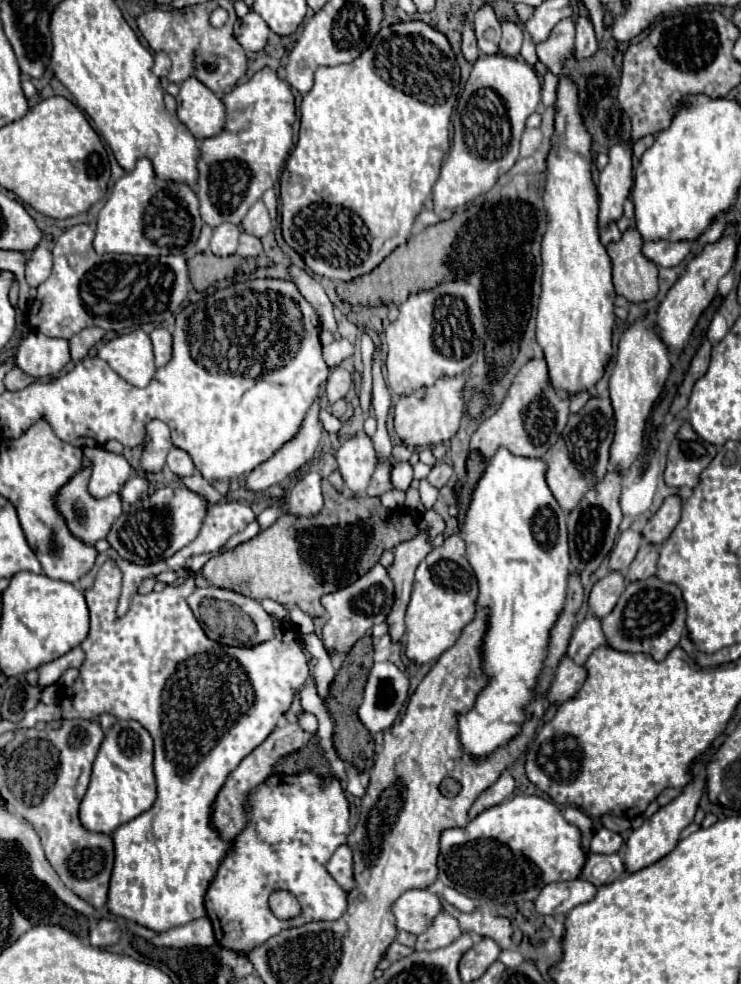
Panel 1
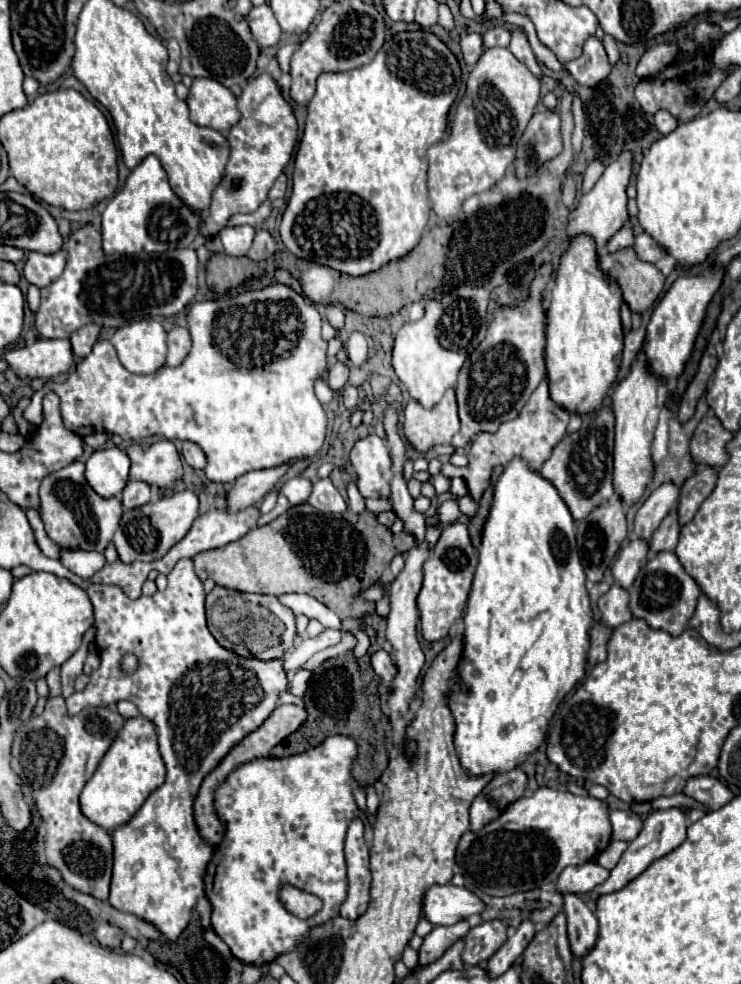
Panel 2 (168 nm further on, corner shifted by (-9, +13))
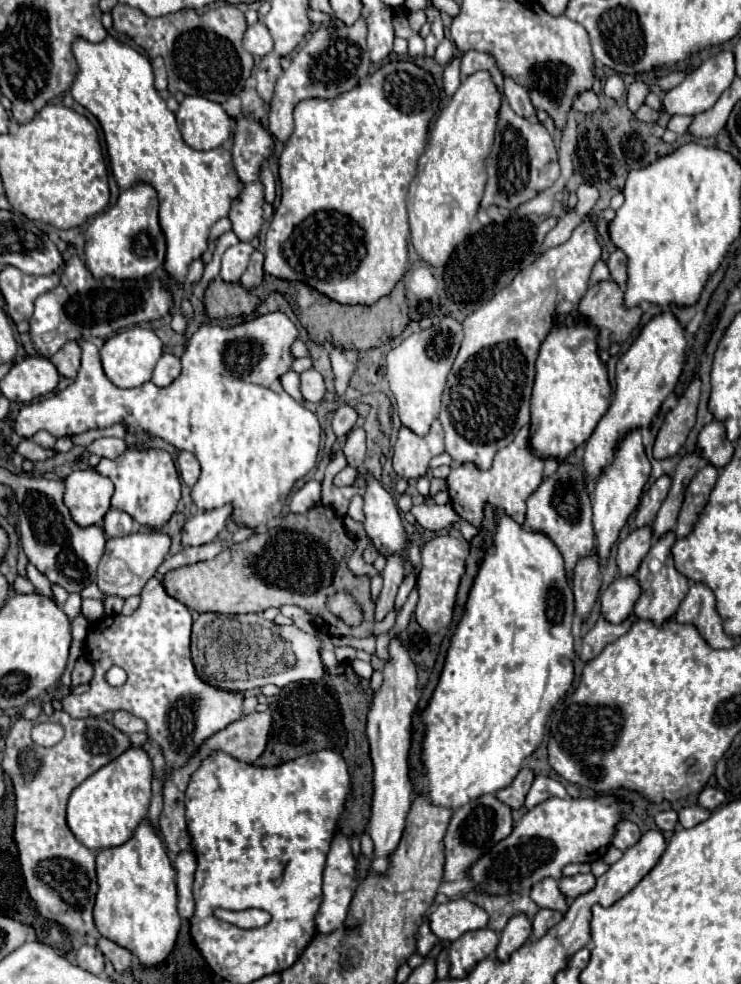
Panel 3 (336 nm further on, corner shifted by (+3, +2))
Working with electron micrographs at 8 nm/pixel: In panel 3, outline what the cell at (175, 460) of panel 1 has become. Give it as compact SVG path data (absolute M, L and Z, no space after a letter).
M181 451L177 463L179 463L181 479L185 481L185 485L193 487L197 483L197 479L199 479L199 473L201 473L201 465L199 465L197 457L193 453L189 453L189 451Z

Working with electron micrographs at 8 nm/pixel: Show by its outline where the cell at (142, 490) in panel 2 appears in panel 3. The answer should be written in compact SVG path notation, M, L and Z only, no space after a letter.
M109 511L103 521L103 531L107 537L123 537L123 535L129 535L131 530L136 532L136 525L138 523L131 517L127 517L127 513Z

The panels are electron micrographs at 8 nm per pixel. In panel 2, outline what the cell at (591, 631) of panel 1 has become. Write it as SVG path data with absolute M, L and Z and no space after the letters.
M611 586L609 592L605 592L599 598L599 612L601 612L601 624L607 628L617 628L631 620L631 612L627 610L627 590L621 586Z

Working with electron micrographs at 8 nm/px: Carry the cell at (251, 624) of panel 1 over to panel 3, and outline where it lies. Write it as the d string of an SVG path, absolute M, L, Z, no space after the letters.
M201 613L193 621L193 633L191 633L191 659L195 663L195 669L199 677L223 691L229 693L245 693L263 685L277 685L285 687L289 683L297 681L319 681L325 673L321 663L321 647L323 637L315 633L305 633L295 625L289 627L277 627L273 621L265 621L261 615L247 613L247 615L217 615L217 613Z

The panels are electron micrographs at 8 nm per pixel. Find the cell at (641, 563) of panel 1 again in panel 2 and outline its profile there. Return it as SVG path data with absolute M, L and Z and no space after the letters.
M671 510L669 516L661 522L661 526L655 530L653 538L649 540L649 550L651 554L659 554L659 552L671 552L677 546L677 538L679 538L679 522L677 522L677 512Z

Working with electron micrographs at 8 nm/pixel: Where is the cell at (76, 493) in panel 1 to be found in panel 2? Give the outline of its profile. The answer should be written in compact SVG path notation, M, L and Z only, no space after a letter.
M79 460L71 466L65 466L63 470L57 470L55 474L49 474L41 482L39 498L41 520L49 538L59 546L69 548L103 552L113 540L113 534L119 526L119 518L123 514L123 504L119 498L103 498L89 486L89 482L85 480L85 464Z

